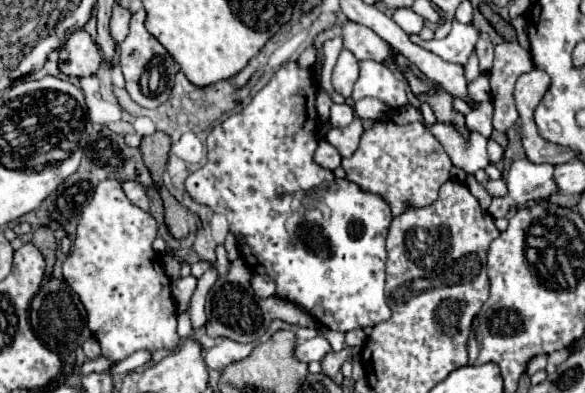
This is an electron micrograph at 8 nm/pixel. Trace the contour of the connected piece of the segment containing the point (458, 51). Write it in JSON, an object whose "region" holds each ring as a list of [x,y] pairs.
{"region":[[[452,20],[452,30],[444,39],[424,41],[416,34],[409,35],[409,37],[414,43],[420,44],[422,48],[438,54],[442,60],[466,66],[468,56],[472,54],[474,46],[476,46],[478,32],[472,24],[460,24],[458,20]]]}

